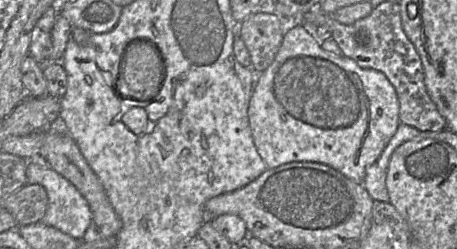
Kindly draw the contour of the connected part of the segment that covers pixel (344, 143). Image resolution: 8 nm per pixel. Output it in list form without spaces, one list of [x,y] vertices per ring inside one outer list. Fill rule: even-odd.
[[[302,24],[285,27],[283,40],[275,59],[263,73],[257,74],[248,106],[248,118],[256,148],[268,168],[275,168],[293,161],[315,161],[325,163],[359,183],[363,183],[367,167],[380,157],[400,123],[398,97],[395,88],[385,74],[373,69],[363,69],[350,58],[323,50],[321,42],[313,38]]]

